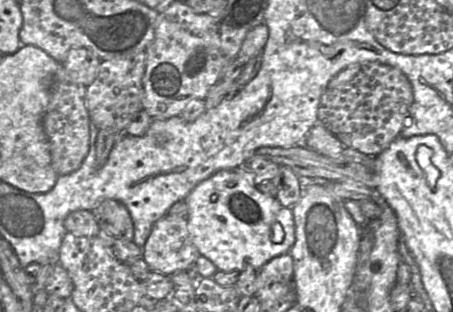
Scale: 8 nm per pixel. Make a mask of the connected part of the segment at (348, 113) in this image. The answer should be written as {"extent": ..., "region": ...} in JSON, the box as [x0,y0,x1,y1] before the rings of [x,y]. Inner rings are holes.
{"extent":[318,62,412,157],"region":[[[378,62],[354,64],[340,71],[329,82],[320,99],[318,123],[326,127],[345,147],[376,157],[399,137],[408,121],[412,102],[412,85],[398,68]]]}

